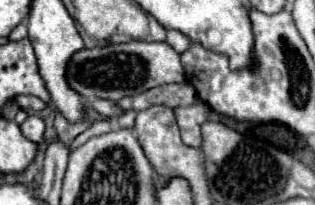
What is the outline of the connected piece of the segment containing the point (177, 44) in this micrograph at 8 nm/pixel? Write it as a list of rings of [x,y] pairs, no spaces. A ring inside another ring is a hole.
[[[167,31],[167,43],[169,43],[177,53],[185,53],[185,51],[189,51],[189,47],[191,47],[191,41],[189,41],[183,33],[179,33],[179,31]]]

